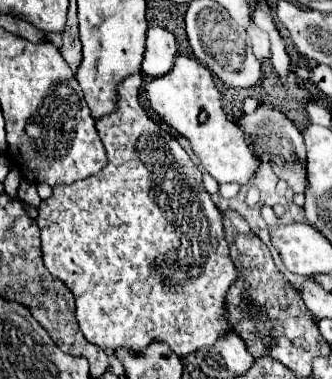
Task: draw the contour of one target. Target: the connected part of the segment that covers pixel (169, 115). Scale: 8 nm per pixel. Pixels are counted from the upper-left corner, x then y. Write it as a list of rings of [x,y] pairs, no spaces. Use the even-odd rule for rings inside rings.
[[[177,57],[175,65],[163,77],[155,77],[147,81],[145,93],[151,109],[179,135],[183,135],[199,163],[205,167],[209,175],[217,179],[217,183],[239,183],[245,185],[255,175],[259,167],[259,159],[245,143],[243,133],[235,123],[231,123],[221,107],[221,95],[213,83],[211,71],[191,57]],[[199,113],[207,113],[207,121],[199,123]]]

